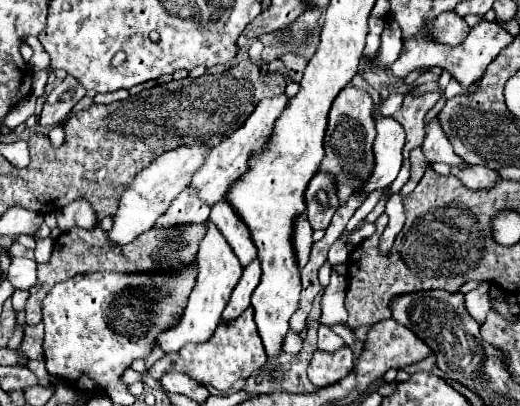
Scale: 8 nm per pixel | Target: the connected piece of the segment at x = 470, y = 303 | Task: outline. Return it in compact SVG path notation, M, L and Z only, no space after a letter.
M482 283L478 289L466 293L466 309L468 313L482 325L484 323L484 311L490 311L490 295L488 295L488 283Z

